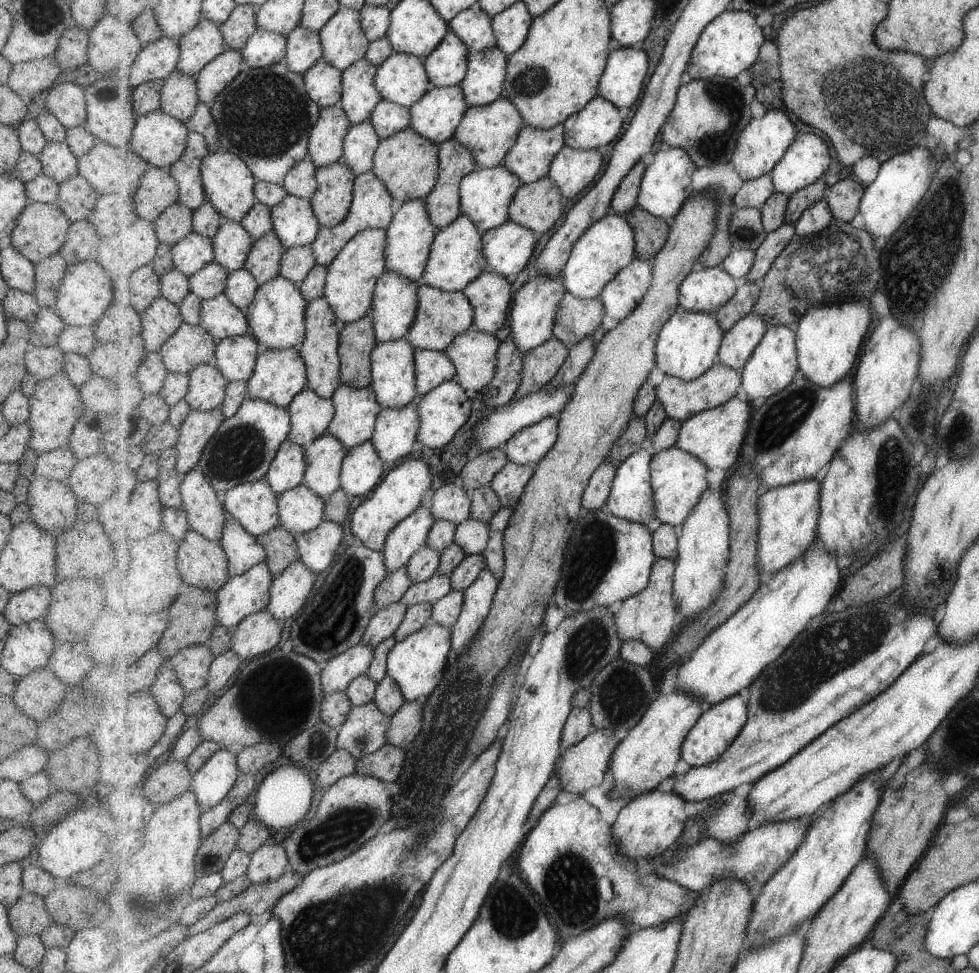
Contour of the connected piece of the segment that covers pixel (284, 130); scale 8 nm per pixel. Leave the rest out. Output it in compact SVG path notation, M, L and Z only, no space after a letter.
M286 59L261 70L248 68L242 74L210 105L219 127L222 149L242 157L257 180L282 185L287 173L298 162L309 158L310 136L319 120L321 107L307 94L304 75L293 72Z

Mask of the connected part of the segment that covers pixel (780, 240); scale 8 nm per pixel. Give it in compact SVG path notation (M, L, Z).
M785 223L776 231L767 233L765 242L756 251L753 268L746 274L746 280L752 283L762 281L772 269L779 255L791 244L797 235L796 225Z

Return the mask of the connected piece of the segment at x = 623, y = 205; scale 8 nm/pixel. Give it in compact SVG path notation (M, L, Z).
M639 161L619 185L612 200L612 209L615 213L629 214L638 206L638 196L642 186L642 178L646 174L646 168L645 164Z

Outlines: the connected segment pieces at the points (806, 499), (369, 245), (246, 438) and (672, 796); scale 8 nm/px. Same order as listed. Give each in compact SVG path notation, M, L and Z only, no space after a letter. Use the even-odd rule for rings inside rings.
M801 479L796 483L763 490L759 500L760 543L758 565L765 578L776 575L803 556L817 542L818 522L822 515L822 482Z
M367 229L351 239L339 253L337 259L328 266L328 277L324 295L332 304L340 330L347 324L363 318L374 306L374 292L378 280L386 274L387 229Z
M250 397L233 418L227 419L211 439L206 454L196 467L211 477L219 496L245 483L265 479L283 443L290 438L292 416L288 408L265 399Z
M655 789L635 797L620 810L618 818L612 825L612 835L623 855L634 861L641 858L653 861L677 844L686 831L688 820L695 817L702 808L702 803L686 801L673 791L663 793Z

